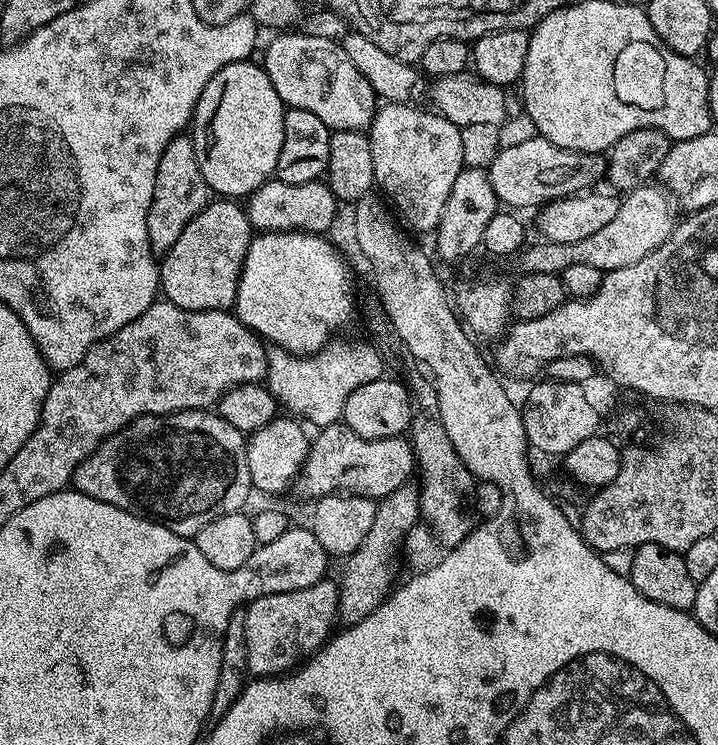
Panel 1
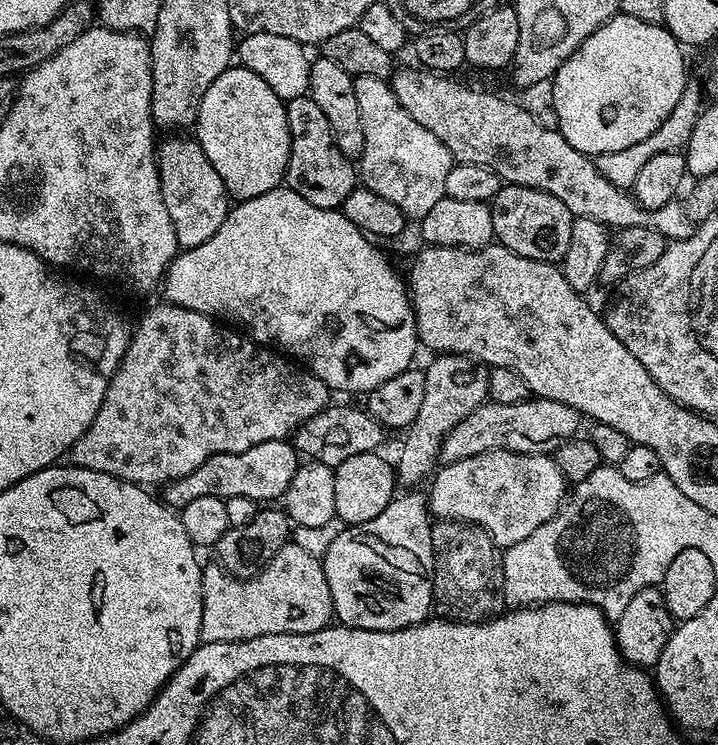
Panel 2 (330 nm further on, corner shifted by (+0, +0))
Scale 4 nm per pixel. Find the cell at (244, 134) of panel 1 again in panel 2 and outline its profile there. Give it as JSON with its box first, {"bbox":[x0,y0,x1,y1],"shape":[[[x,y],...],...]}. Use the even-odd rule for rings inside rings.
{"bbox":[194,66,290,201],"shape":[[[229,66],[222,74],[218,74],[218,78],[214,78],[214,82],[210,82],[210,90],[206,90],[202,106],[198,110],[194,139],[200,143],[202,150],[206,150],[206,158],[210,158],[210,166],[218,170],[218,178],[222,178],[229,197],[237,201],[258,198],[258,194],[266,194],[285,183],[290,158],[286,104],[249,68]]]}

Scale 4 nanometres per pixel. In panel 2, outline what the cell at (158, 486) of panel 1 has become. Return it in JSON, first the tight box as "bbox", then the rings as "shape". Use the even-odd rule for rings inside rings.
{"bbox":[162,440,301,510],"shape":[[[288,440],[262,442],[258,446],[250,446],[250,450],[245,452],[214,454],[206,458],[198,470],[186,474],[186,478],[178,478],[167,485],[162,499],[173,510],[184,508],[186,502],[194,502],[194,498],[207,496],[241,496],[257,502],[276,502],[283,497],[290,486],[290,478],[294,478],[301,463],[301,457]]]}

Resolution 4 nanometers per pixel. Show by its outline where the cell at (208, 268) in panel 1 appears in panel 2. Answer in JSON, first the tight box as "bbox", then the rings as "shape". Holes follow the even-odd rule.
{"bbox":[156,134,230,249],"shape":[[[172,134],[169,140],[161,139],[156,150],[156,165],[158,166],[158,178],[162,186],[162,202],[166,202],[166,210],[170,213],[170,222],[174,222],[174,234],[176,243],[181,249],[202,246],[218,234],[218,226],[226,222],[230,211],[230,197],[222,178],[218,178],[218,170],[210,166],[210,158],[206,158],[206,150],[194,138],[184,134]]]}

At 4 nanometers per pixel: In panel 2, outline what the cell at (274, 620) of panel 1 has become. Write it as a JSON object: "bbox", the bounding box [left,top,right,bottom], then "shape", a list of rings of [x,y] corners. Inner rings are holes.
{"bbox":[199,542,334,644],"shape":[[[289,542],[257,576],[239,580],[229,576],[219,563],[205,563],[202,568],[202,626],[199,639],[205,644],[240,644],[244,640],[262,638],[266,634],[310,634],[333,623],[334,613],[330,586],[319,555],[308,548]]]}

